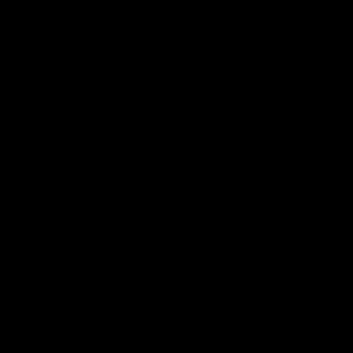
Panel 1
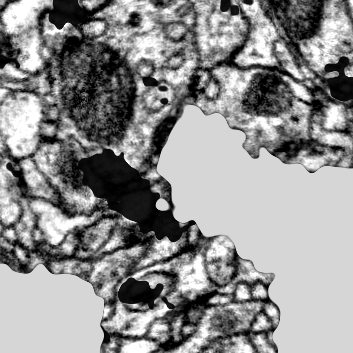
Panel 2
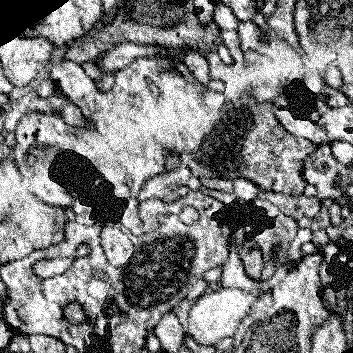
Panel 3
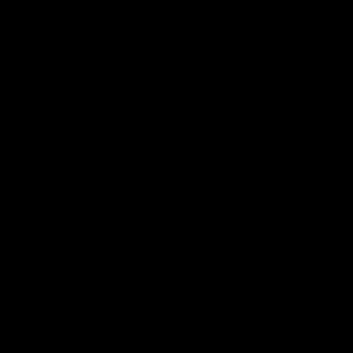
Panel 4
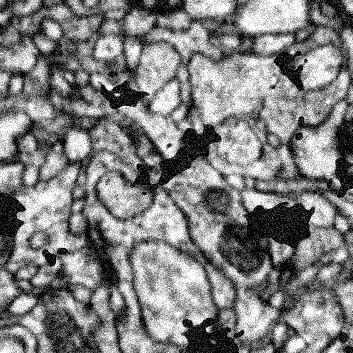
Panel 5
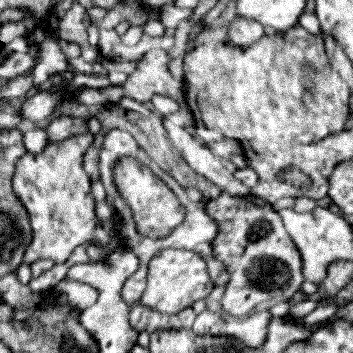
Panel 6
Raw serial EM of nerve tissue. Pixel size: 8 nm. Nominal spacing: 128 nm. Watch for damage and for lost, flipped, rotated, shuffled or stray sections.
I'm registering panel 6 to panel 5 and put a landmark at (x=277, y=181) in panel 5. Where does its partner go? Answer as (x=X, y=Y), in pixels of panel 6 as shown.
(x=322, y=212)

